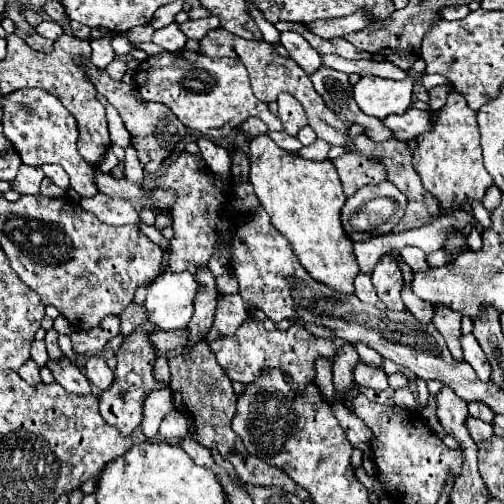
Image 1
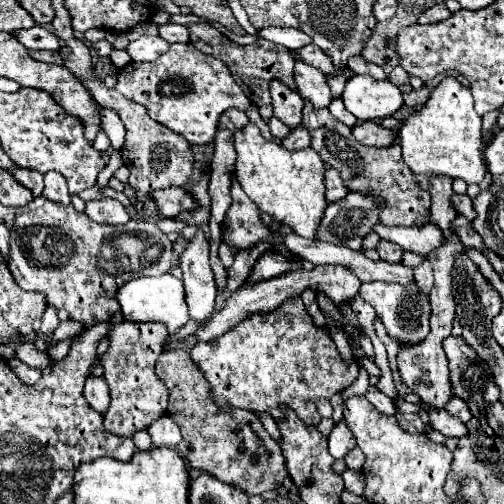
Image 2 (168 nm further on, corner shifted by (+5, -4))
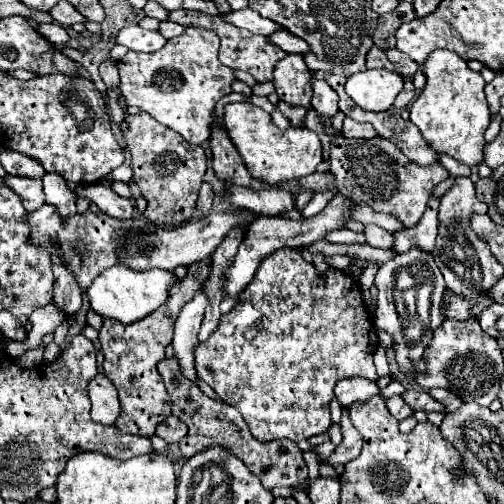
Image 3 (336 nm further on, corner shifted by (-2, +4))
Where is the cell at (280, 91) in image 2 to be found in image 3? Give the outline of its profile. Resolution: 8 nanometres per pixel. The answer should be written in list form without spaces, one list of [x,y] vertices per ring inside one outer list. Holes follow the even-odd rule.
[[[289,54],[275,64],[275,92],[279,98],[291,106],[311,106],[311,74],[303,56]]]

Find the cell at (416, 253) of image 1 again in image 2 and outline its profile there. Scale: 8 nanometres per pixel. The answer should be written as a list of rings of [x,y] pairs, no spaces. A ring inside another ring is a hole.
[[[380,240],[380,244],[376,246],[376,252],[378,252],[378,256],[380,256],[382,260],[386,260],[386,262],[400,262],[404,250],[402,250],[398,244]]]

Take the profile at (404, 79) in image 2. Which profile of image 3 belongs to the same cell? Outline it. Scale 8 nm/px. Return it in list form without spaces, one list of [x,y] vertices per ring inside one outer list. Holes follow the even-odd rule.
[[[397,48],[387,50],[385,54],[387,54],[387,58],[391,60],[391,64],[395,66],[397,74],[401,74],[403,78],[411,78],[411,76],[419,70],[419,64],[417,64],[417,62],[413,62],[407,54],[403,54],[403,52],[401,52],[401,50],[397,50]]]

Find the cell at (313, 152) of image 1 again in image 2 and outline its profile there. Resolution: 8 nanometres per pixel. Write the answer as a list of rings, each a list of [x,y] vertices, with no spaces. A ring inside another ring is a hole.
[[[300,124],[298,128],[292,128],[286,138],[282,138],[282,146],[288,150],[302,150],[310,146],[310,134],[308,130]]]

